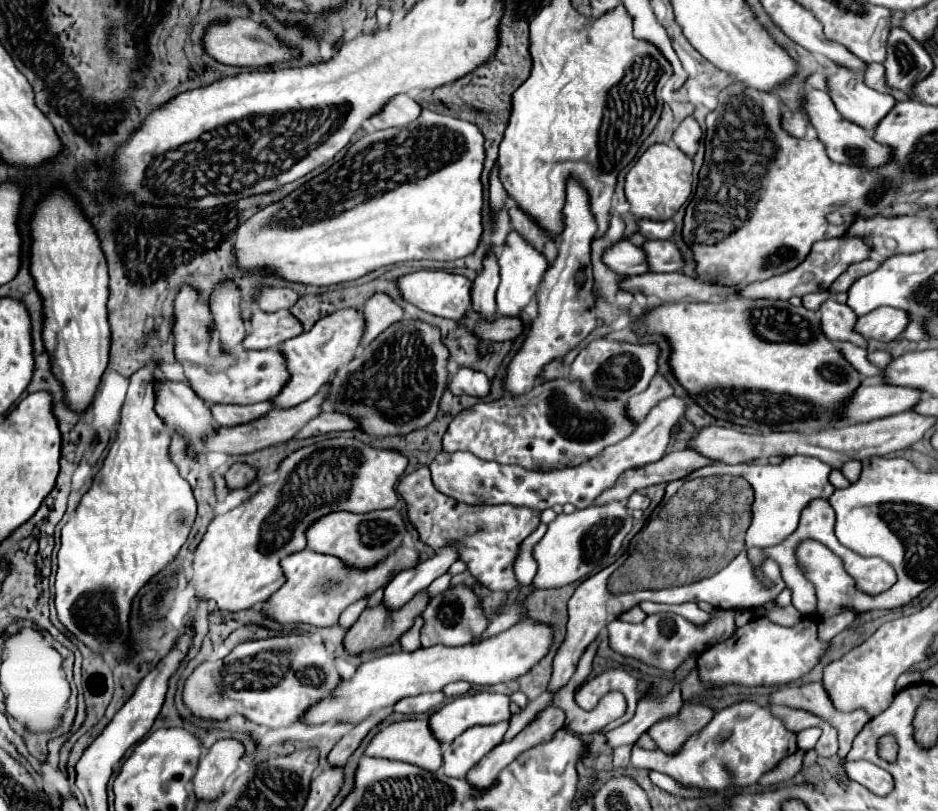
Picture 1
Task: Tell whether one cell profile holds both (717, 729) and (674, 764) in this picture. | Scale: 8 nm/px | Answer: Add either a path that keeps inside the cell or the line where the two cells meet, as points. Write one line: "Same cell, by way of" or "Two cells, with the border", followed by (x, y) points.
Same cell, by way of (690, 754)

